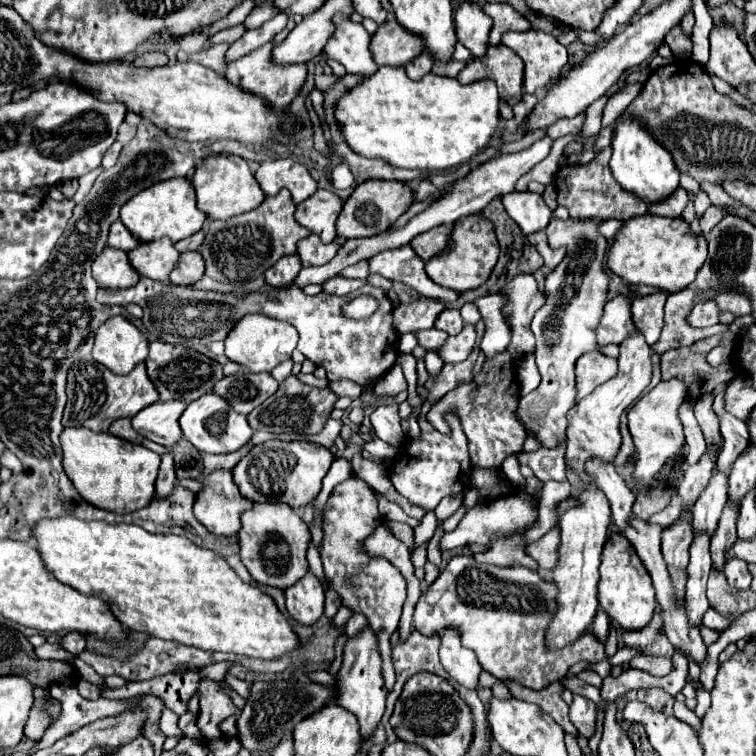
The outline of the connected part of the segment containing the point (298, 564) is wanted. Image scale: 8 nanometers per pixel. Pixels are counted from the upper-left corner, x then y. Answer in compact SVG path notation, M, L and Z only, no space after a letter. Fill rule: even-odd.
M255 504L253 510L245 512L243 526L239 532L241 560L247 566L255 582L287 590L297 580L309 572L309 562L305 558L311 532L301 524L301 518L287 504Z

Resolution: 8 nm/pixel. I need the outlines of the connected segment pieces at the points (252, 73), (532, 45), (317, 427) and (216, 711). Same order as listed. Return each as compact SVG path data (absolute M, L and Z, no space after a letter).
M267 42L261 48L249 52L247 56L227 64L227 70L223 76L227 78L229 84L241 88L243 92L261 96L273 110L283 110L285 106L291 104L291 100L299 94L301 86L305 84L307 68L305 64L293 64L293 68L273 68L273 64L269 64L269 50L273 50L273 42Z
M541 30L505 32L503 40L525 62L525 92L541 92L547 88L567 64L567 48L559 40Z
M289 376L279 384L279 390L269 400L259 404L247 416L247 422L253 430L295 432L295 434L303 434L303 436L313 436L313 434L319 434L323 430L325 422L331 416L335 400L337 400L337 396L329 388L323 388L323 390L313 388L313 386L299 382L295 376Z
M203 678L197 688L199 694L199 714L197 714L197 726L201 728L205 740L211 738L221 738L219 722L225 720L227 716L235 714L237 708L233 706L231 698L223 692L221 682Z

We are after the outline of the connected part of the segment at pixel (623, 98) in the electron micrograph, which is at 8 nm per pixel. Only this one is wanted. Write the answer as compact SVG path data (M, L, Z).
M627 84L621 90L617 90L617 94L613 94L605 106L603 112L603 126L611 126L613 120L617 120L617 116L623 114L623 110L627 108L627 104L641 92L641 84Z

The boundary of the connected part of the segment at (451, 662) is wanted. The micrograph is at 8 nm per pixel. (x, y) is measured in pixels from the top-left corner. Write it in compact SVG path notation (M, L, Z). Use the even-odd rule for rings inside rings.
M447 628L441 634L441 664L451 678L467 688L477 688L477 678L481 674L481 664L473 650L461 644L461 634L457 628Z

